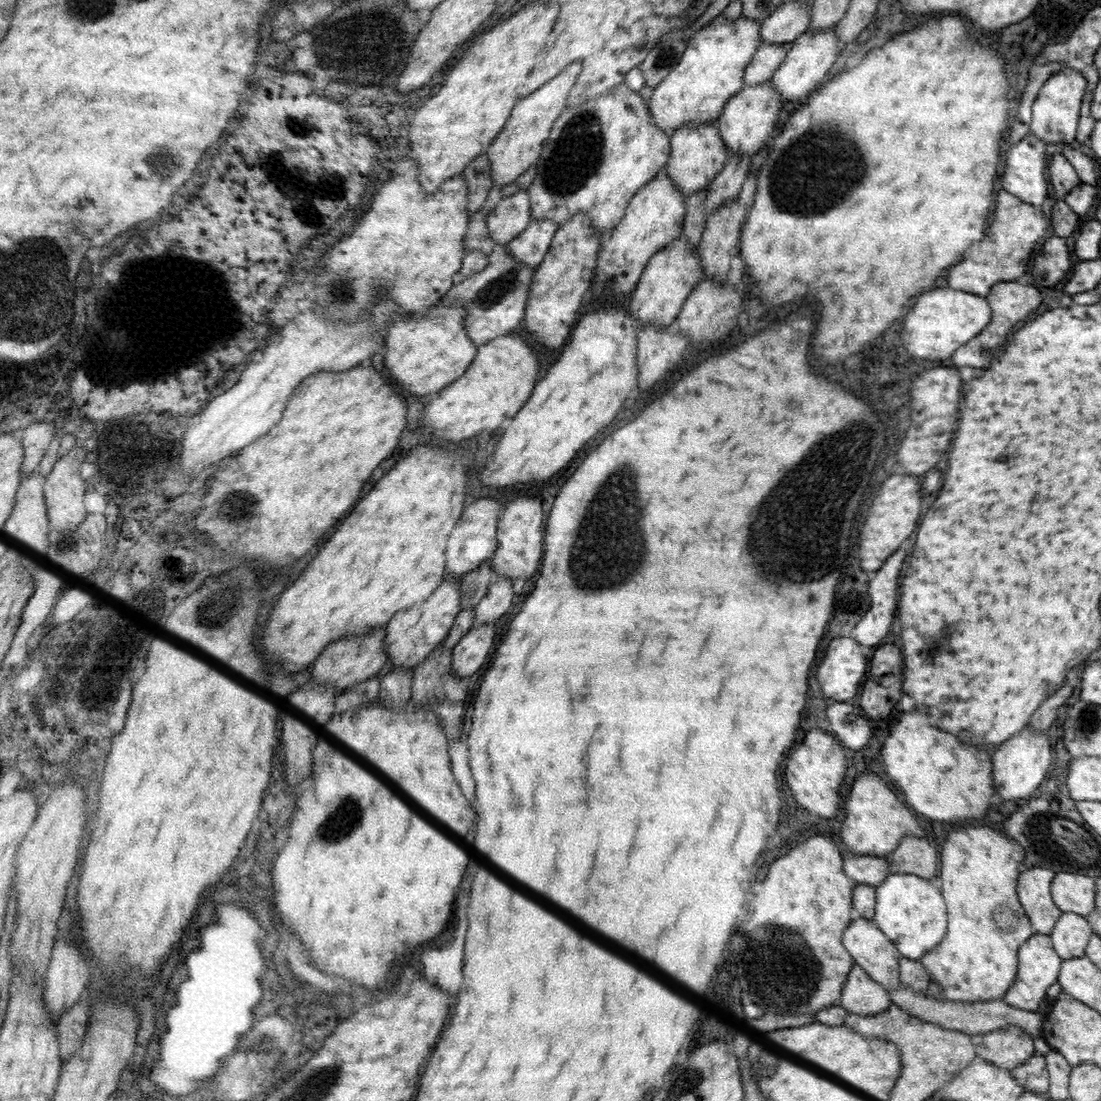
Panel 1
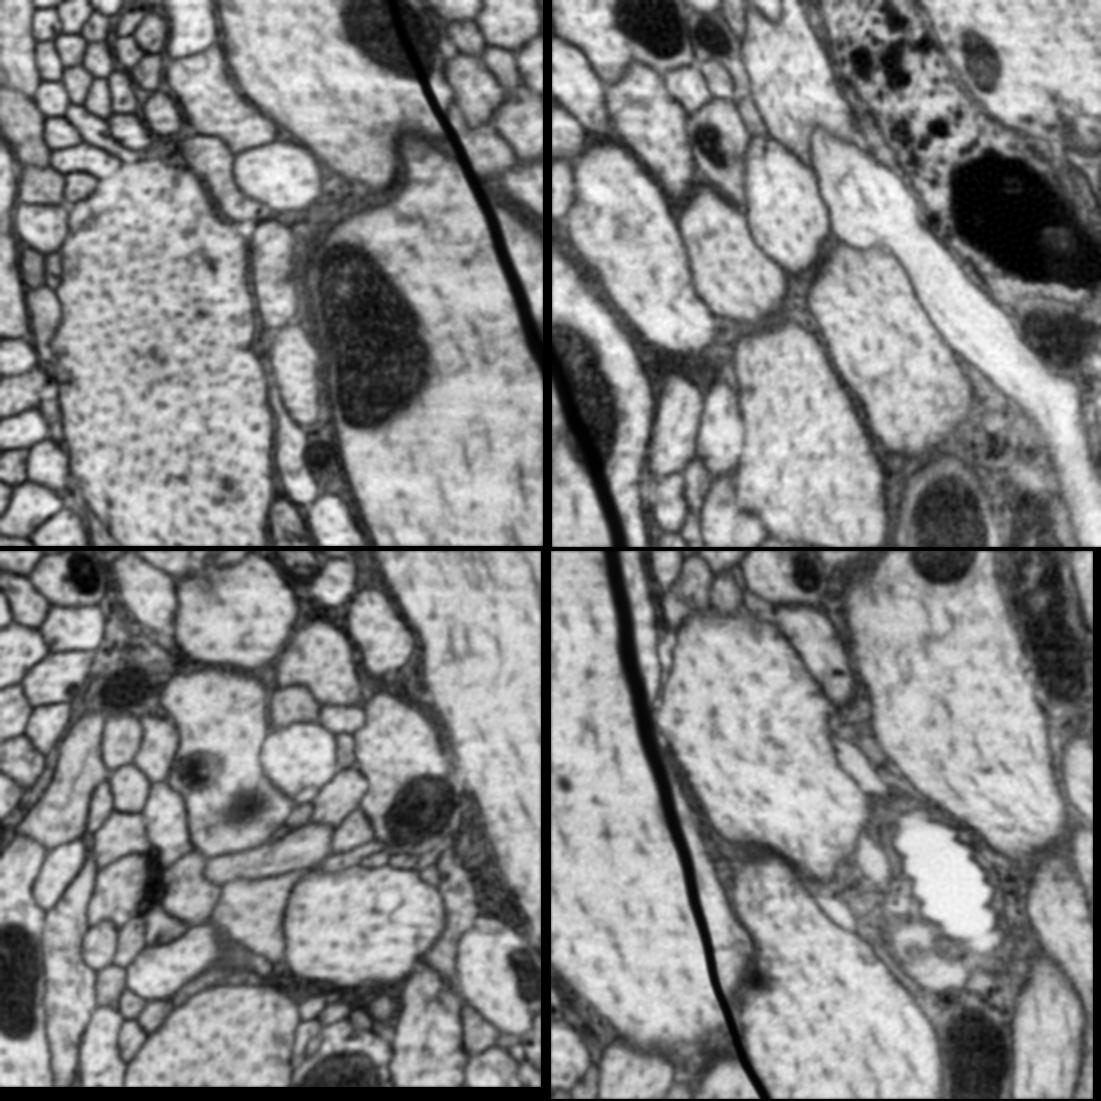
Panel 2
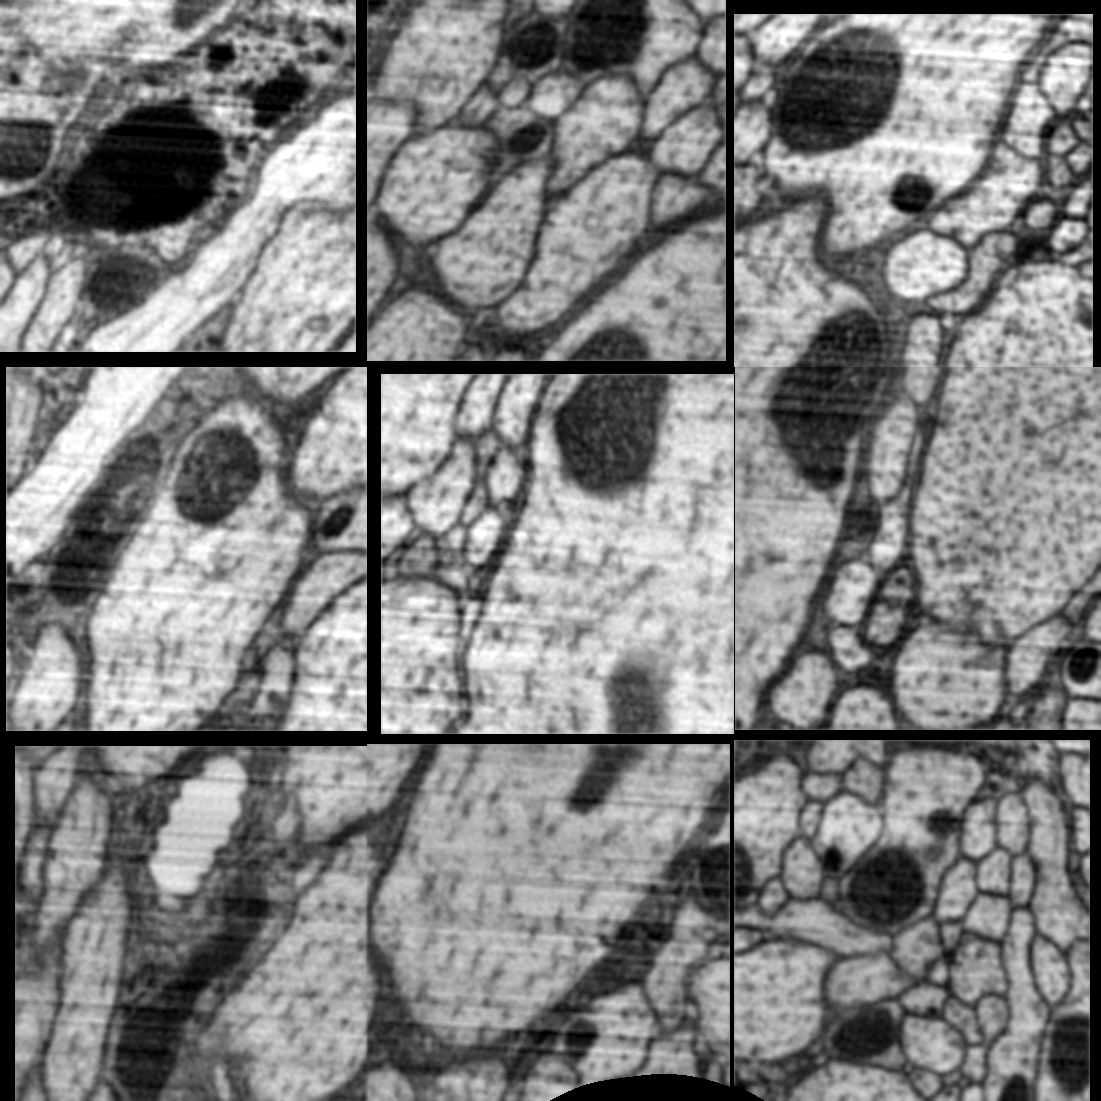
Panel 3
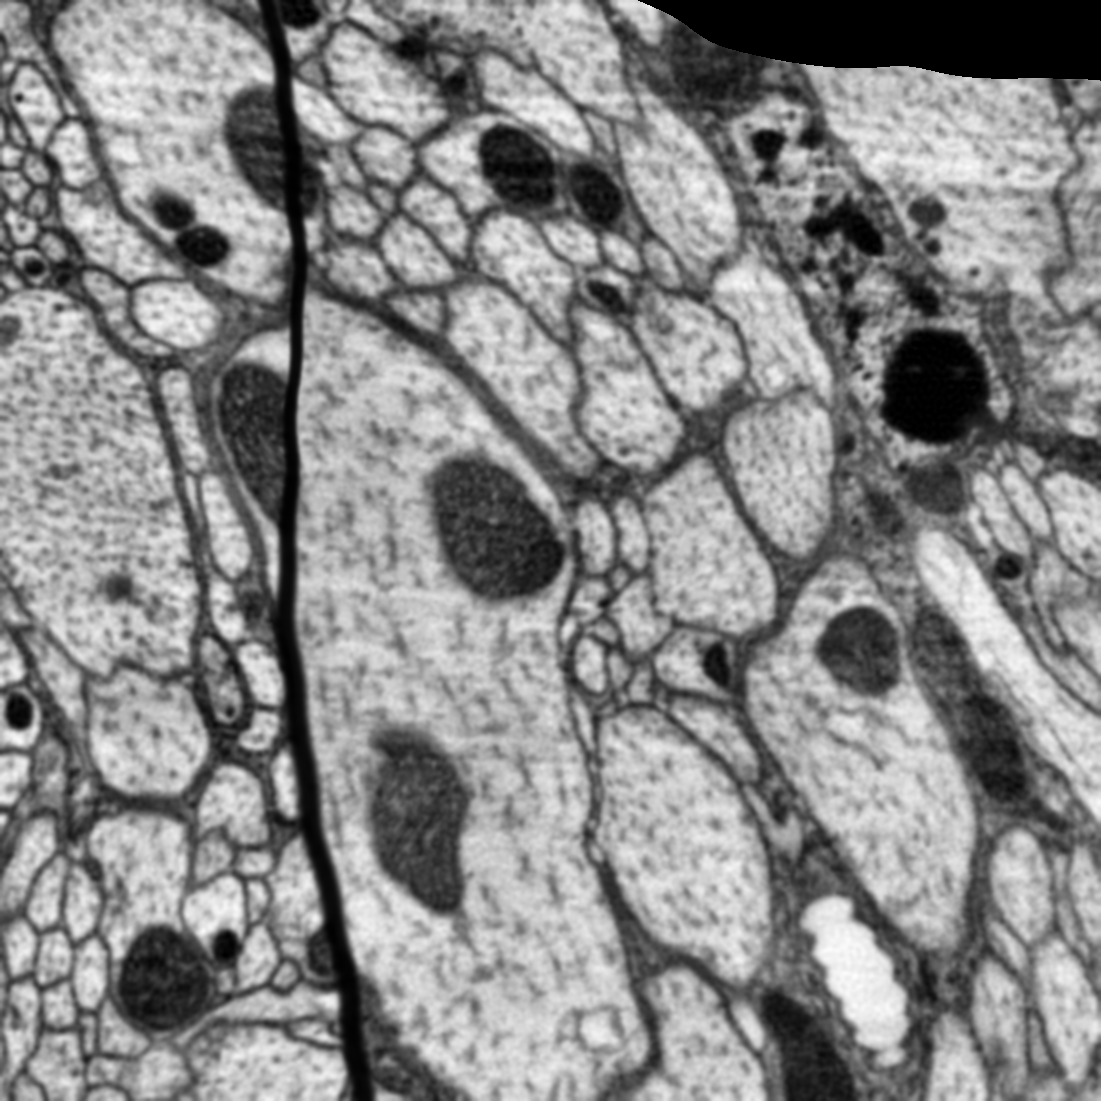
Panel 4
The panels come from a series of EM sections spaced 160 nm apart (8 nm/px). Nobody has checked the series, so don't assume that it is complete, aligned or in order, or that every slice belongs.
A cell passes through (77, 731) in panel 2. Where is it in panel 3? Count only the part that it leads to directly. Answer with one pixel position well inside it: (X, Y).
(1060, 916)

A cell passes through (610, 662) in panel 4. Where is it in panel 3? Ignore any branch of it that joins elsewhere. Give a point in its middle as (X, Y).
(450, 547)

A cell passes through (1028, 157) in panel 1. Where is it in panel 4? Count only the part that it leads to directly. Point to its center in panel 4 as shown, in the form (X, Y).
(70, 151)

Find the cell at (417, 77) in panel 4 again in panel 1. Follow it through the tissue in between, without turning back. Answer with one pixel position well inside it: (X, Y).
(696, 90)

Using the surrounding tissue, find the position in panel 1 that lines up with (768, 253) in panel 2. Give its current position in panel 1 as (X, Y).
(470, 363)

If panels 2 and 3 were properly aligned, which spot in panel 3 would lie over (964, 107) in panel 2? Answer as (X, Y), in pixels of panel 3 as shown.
(201, 63)

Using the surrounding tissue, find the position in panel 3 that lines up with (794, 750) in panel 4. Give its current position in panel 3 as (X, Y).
(276, 572)

